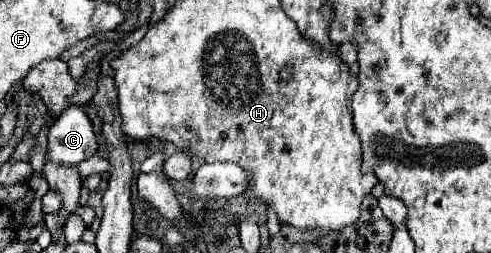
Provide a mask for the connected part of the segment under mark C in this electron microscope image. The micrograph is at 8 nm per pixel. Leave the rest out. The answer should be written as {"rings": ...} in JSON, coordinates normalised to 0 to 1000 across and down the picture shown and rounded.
{"rings":[[[143,415],[102,502],[98,628],[126,652],[159,652],[200,597],[191,494],[167,423]]]}

